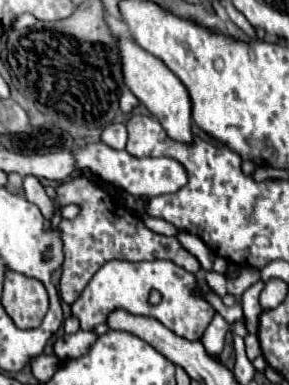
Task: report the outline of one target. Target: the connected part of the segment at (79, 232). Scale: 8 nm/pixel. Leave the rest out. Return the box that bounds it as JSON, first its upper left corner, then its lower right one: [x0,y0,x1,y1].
[55,175,201,303]

